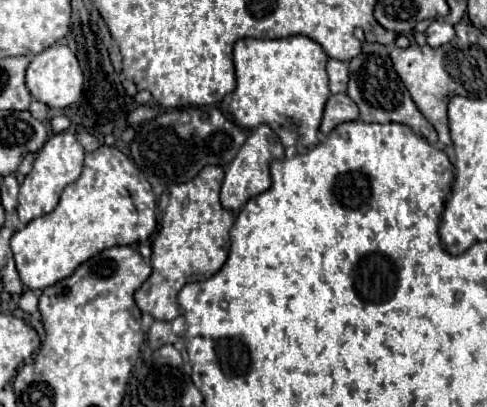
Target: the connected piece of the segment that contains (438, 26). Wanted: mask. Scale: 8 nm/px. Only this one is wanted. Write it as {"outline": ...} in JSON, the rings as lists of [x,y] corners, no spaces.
{"outline":[[[441,20],[431,22],[429,28],[427,28],[427,32],[425,32],[427,44],[433,46],[433,48],[435,48],[435,46],[443,46],[443,44],[447,44],[453,36],[455,36],[453,26],[447,24],[447,22],[441,22]]]}

